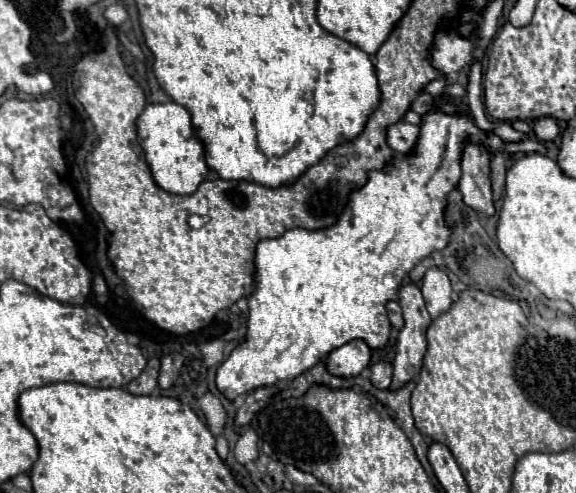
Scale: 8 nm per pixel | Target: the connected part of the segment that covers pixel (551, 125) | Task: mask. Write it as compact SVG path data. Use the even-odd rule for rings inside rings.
M542 117L536 119L536 123L534 123L534 133L536 133L538 141L552 141L552 139L556 139L556 135L560 133L560 129L558 129L554 118Z

